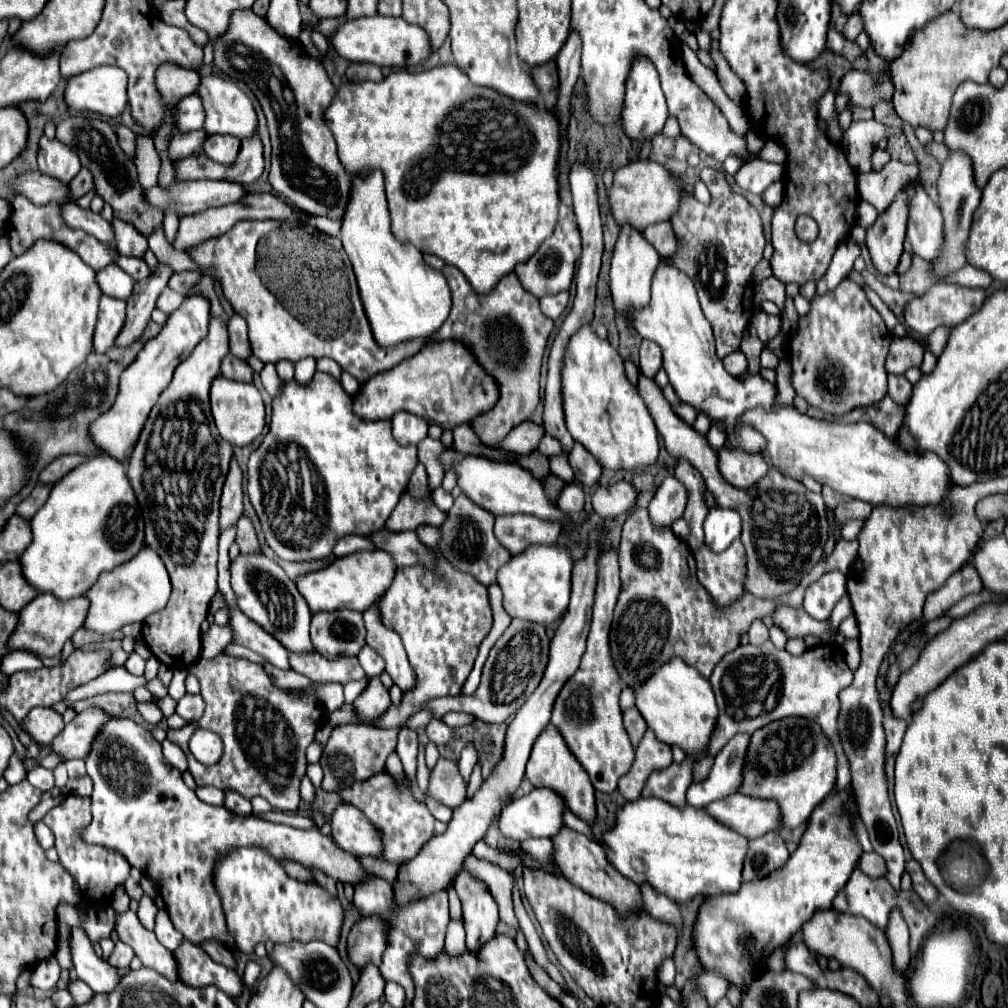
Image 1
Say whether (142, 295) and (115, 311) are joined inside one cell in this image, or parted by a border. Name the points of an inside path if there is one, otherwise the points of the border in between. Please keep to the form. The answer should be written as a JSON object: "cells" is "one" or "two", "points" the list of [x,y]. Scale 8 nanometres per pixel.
{"cells":"two","points":[[114,347],[115,338],[119,335],[119,332],[121,332],[123,326],[125,325],[126,301]]}

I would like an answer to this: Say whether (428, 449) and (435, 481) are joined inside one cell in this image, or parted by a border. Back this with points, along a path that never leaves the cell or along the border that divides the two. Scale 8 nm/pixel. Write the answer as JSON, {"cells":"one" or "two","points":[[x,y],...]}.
{"cells":"one","points":[[434,465]]}

